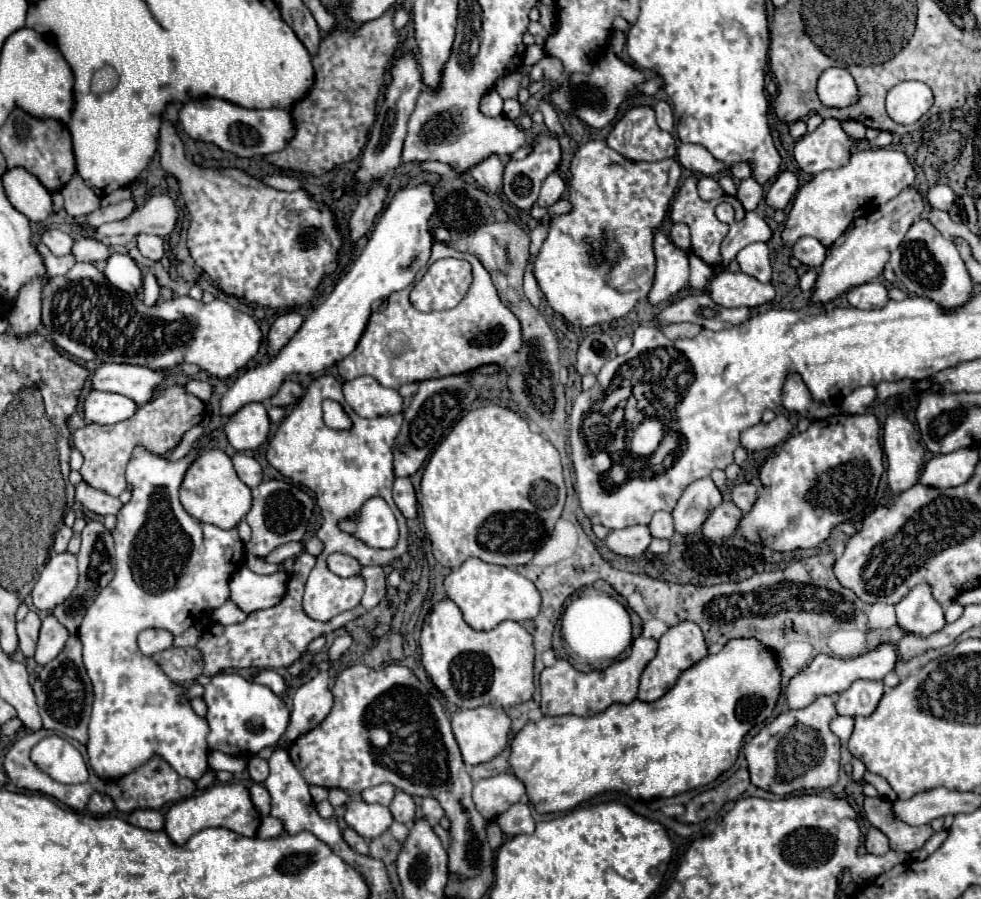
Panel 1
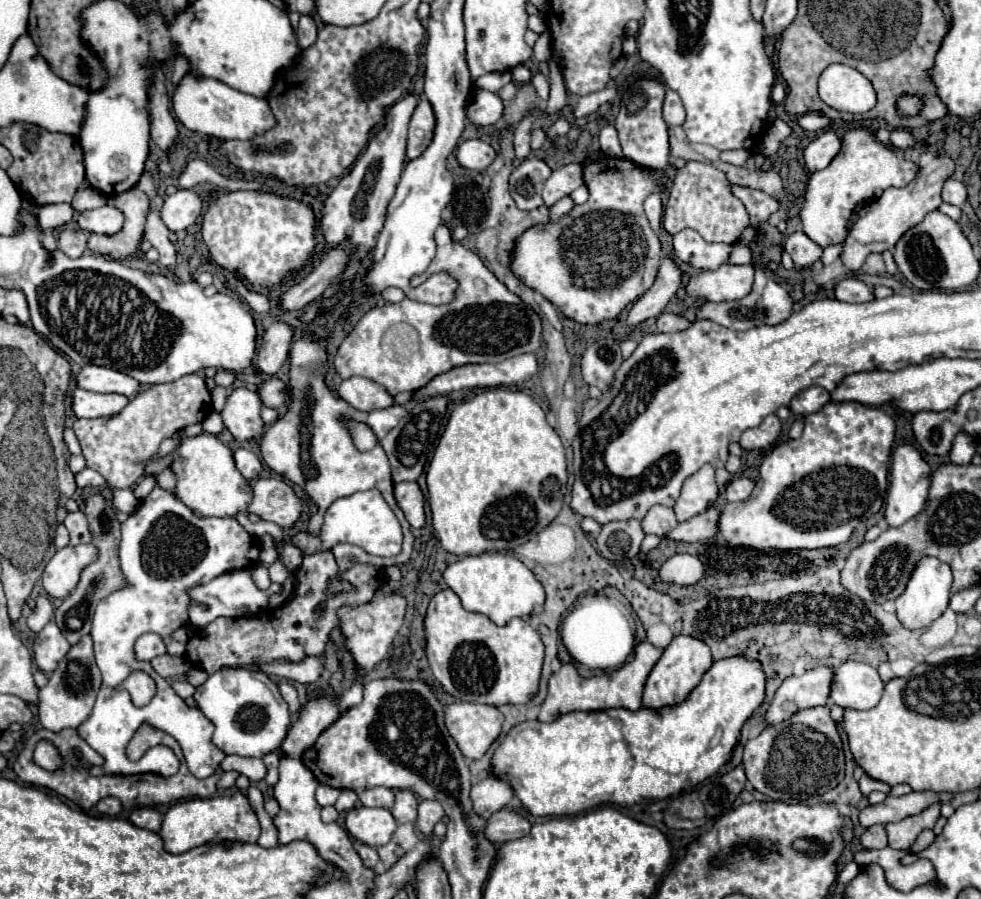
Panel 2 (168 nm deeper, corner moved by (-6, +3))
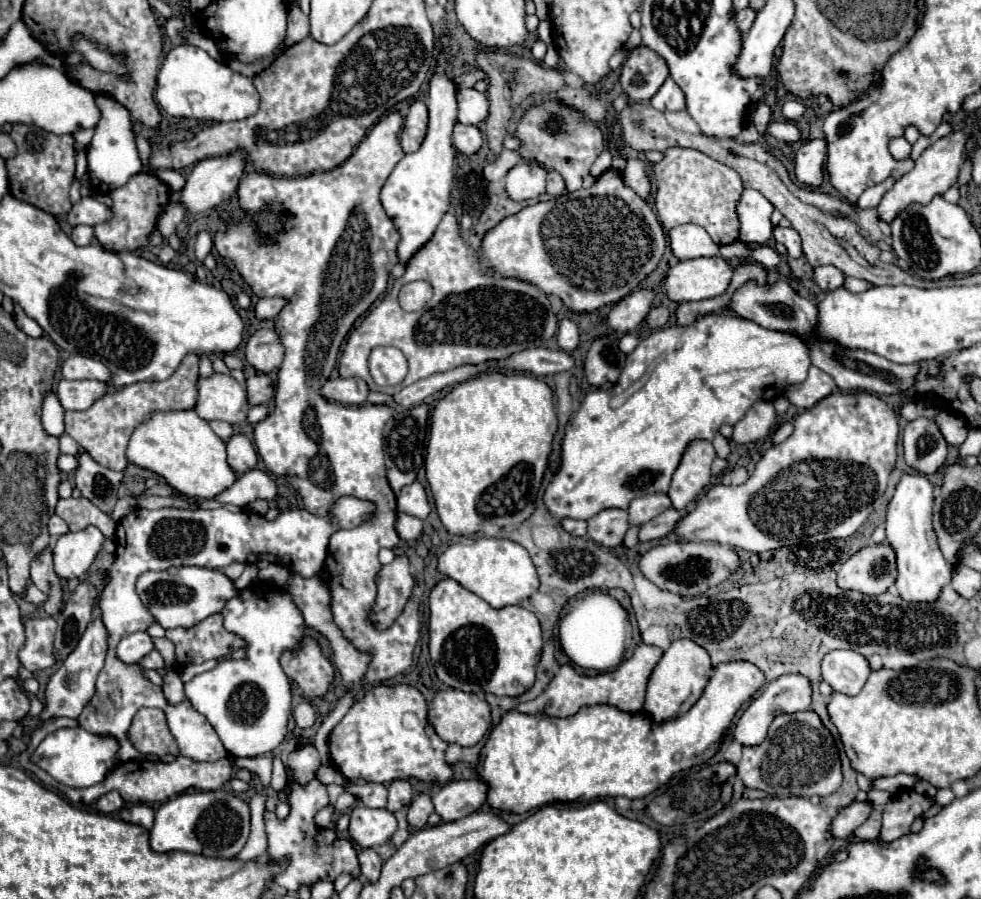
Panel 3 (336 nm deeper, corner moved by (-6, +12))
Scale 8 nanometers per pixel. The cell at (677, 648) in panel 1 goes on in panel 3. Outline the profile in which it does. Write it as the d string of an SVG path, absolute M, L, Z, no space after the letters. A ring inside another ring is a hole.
M691 639L673 641L649 677L643 711L655 723L675 719L675 717L687 713L695 705L695 701L701 697L701 693L711 677L711 671L713 671L713 665L711 665L711 659L703 647L699 647Z

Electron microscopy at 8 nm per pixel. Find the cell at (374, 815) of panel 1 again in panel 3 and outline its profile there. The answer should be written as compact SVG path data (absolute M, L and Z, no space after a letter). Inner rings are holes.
M355 805L349 813L349 837L359 847L375 847L391 839L397 829L397 819L387 809L371 809Z

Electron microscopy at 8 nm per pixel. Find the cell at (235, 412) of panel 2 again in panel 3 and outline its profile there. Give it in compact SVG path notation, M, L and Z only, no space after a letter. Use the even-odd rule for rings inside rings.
M213 373L209 379L199 379L199 399L197 415L205 421L227 421L243 423L249 411L247 389L243 383L235 381L231 375Z

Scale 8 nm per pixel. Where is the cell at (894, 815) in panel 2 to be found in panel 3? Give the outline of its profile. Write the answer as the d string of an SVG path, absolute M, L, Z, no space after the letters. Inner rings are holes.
M855 801L849 807L845 807L837 817L833 817L833 837L849 837L867 819L867 815L871 815L871 811L873 805L869 801Z

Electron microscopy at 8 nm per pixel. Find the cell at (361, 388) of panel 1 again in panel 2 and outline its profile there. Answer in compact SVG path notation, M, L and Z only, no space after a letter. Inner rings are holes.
M363 378L343 380L337 388L337 394L357 410L375 410L393 404L393 396L387 396L387 392L379 388L379 384L371 384L371 380Z

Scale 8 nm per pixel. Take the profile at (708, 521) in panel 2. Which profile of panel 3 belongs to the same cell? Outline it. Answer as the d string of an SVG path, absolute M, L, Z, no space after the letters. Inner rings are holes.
M667 509L665 513L661 513L659 517L651 519L649 523L641 525L639 531L639 541L653 541L653 539L661 539L669 533L675 531L675 523L679 523L679 519L683 519L683 515L687 515L689 509Z

